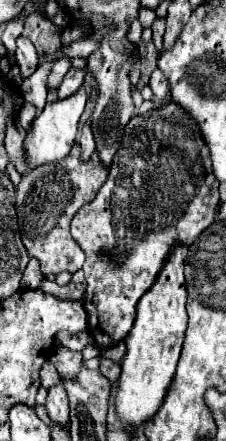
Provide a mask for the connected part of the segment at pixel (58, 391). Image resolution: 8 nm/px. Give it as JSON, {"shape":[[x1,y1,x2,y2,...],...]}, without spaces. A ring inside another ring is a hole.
{"shape":[[62,383,48,389,46,409,54,423,64,423,64,425,68,423,68,397,66,397,66,389]]}

